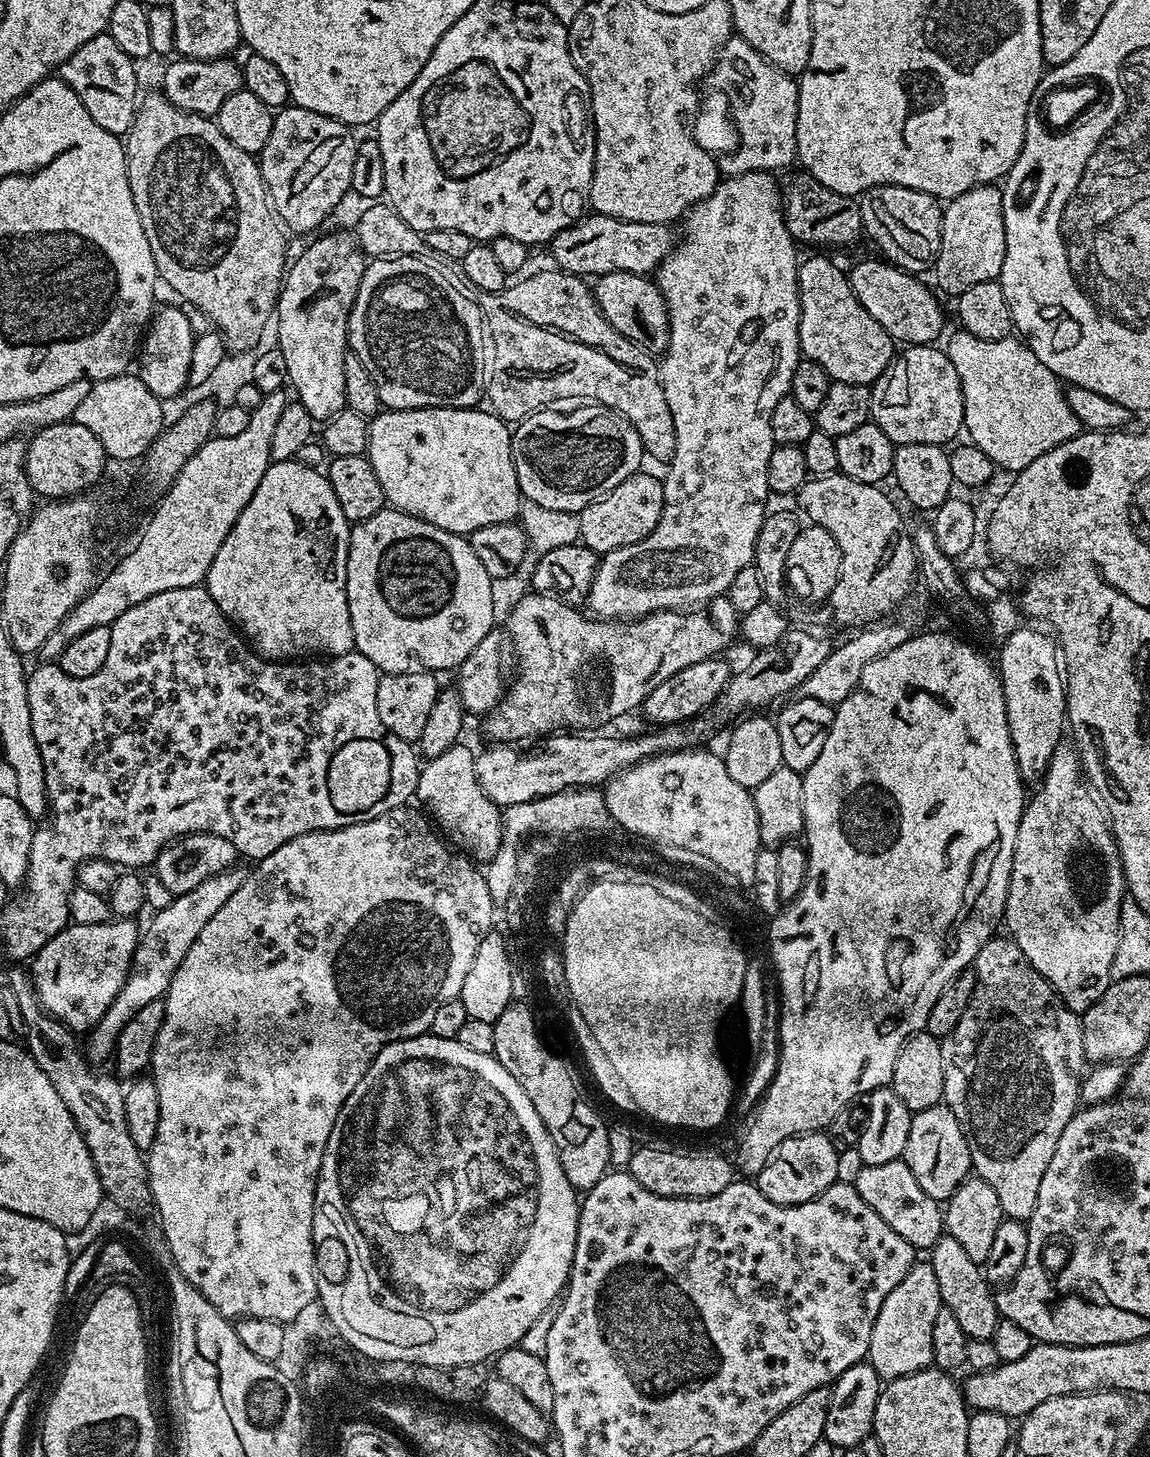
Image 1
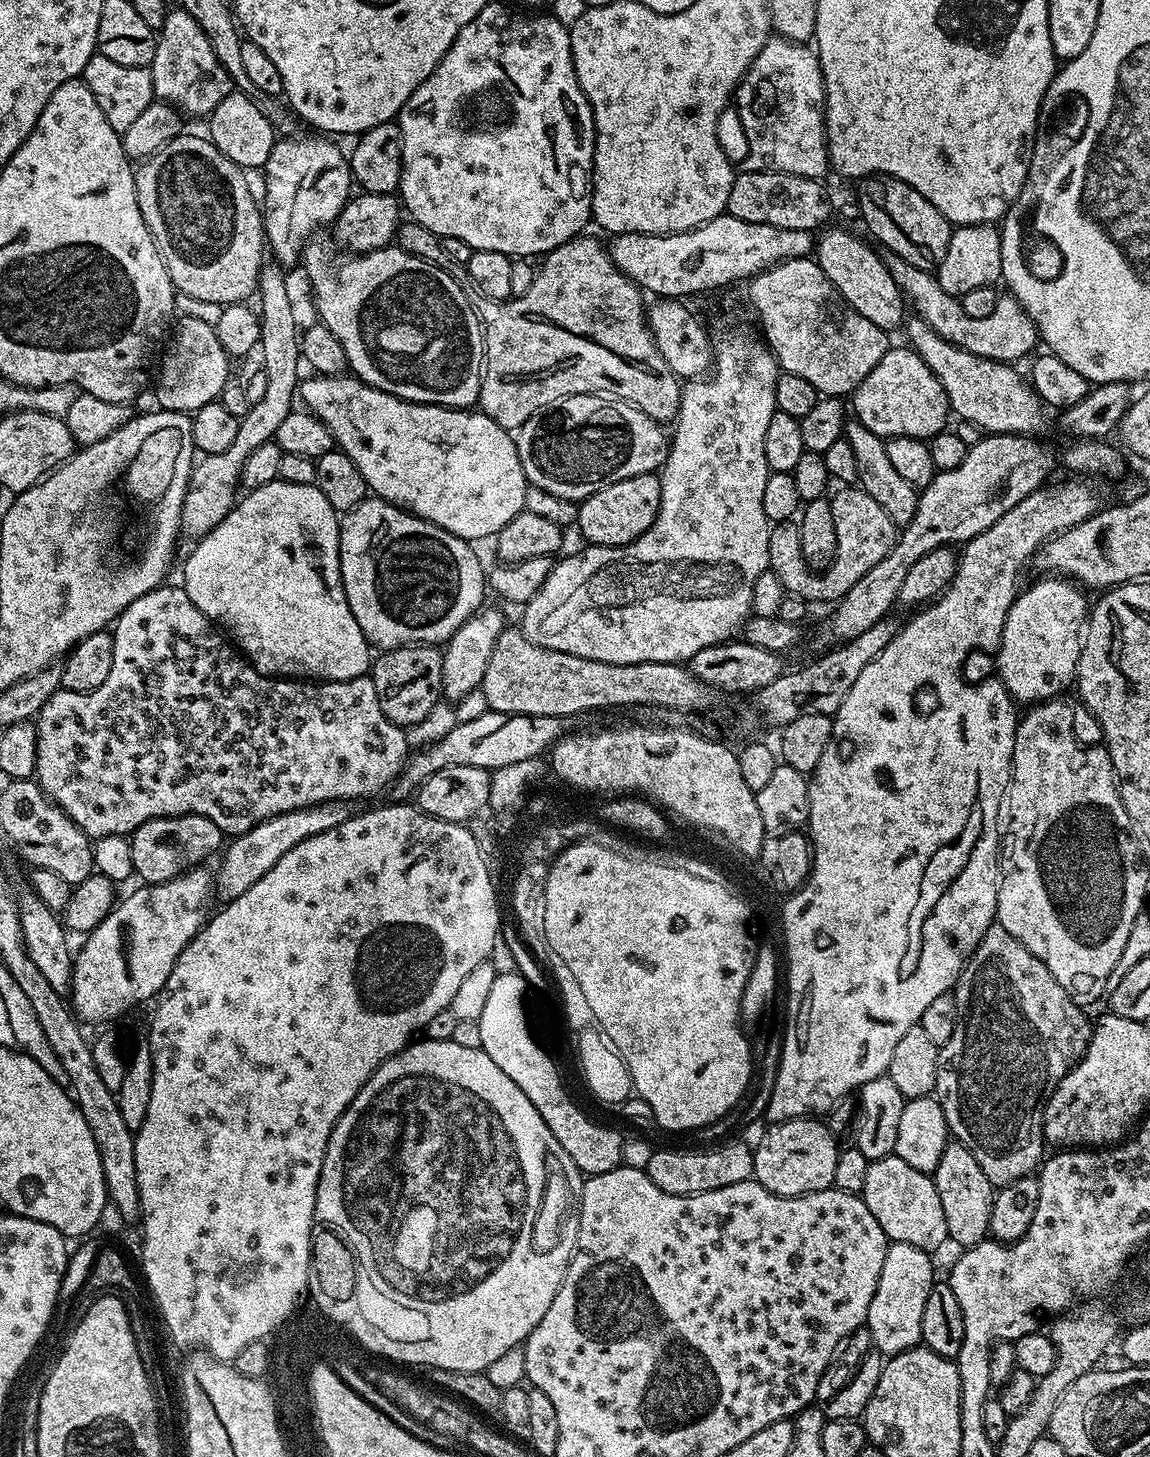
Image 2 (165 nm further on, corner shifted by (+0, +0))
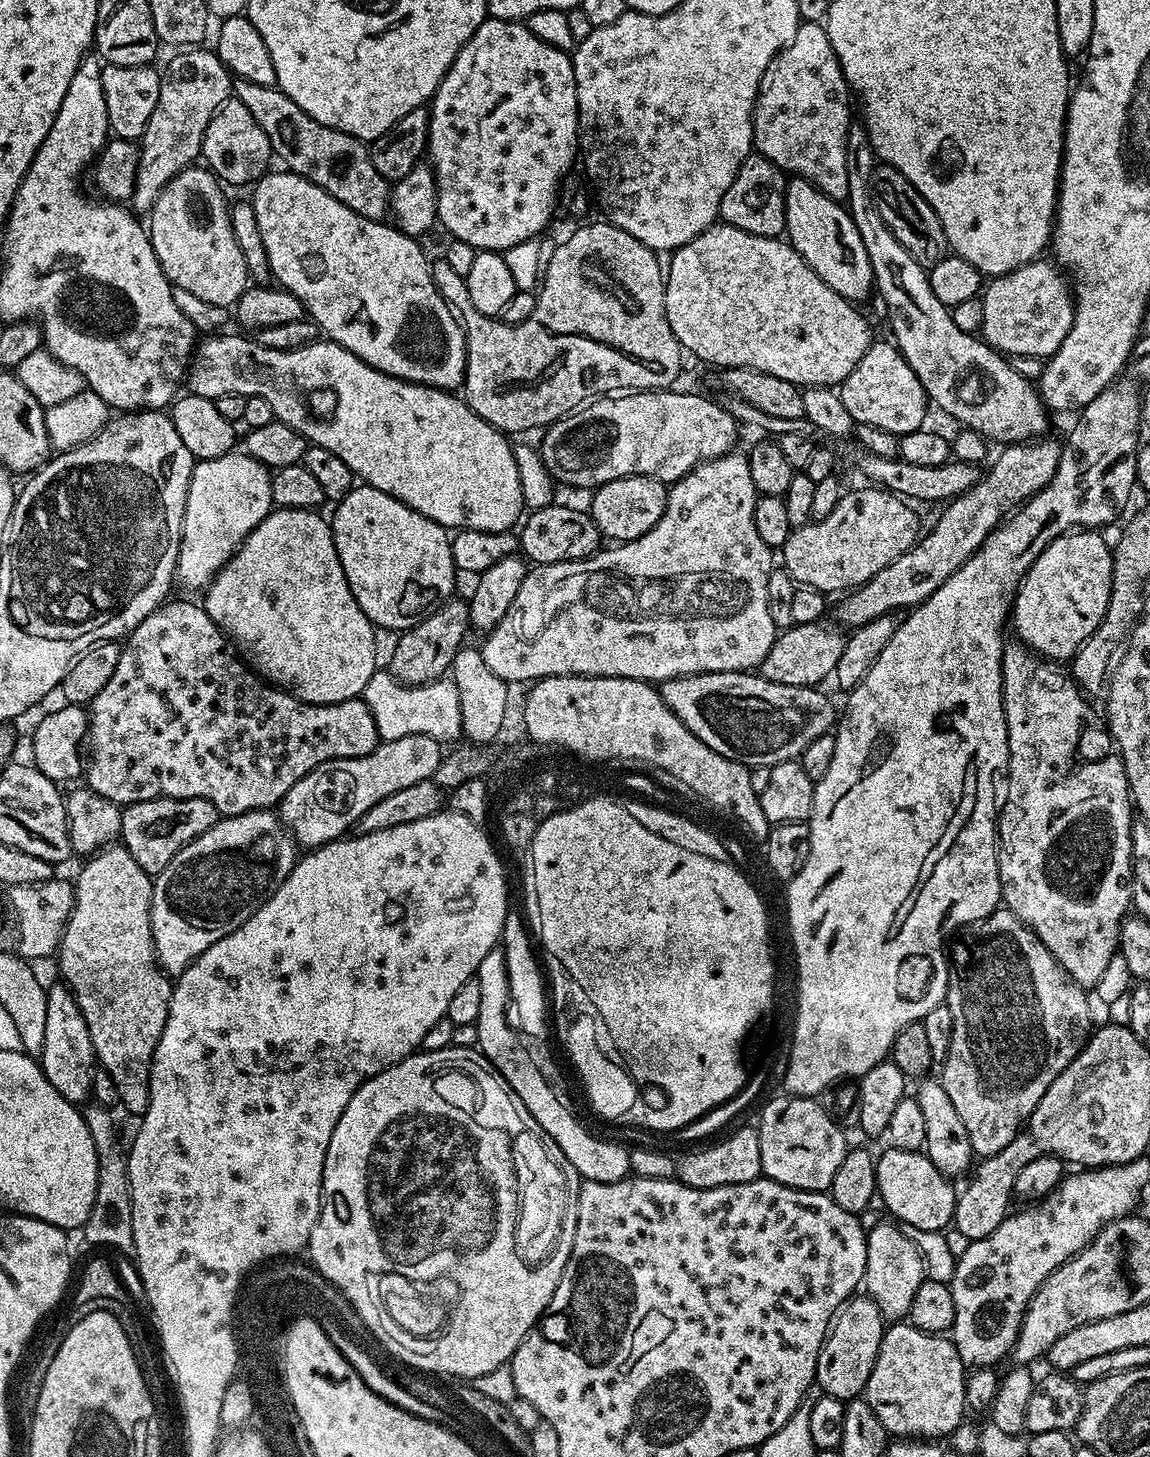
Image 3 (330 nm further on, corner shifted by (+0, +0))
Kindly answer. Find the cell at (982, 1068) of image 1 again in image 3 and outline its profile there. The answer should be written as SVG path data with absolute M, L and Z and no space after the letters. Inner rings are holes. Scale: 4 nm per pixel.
M1007 906L997 908L995 912L986 918L976 920L973 924L964 925L963 928L959 929L959 936L960 941L956 944L956 960L954 956L955 967L948 974L948 995L946 997L950 1018L954 1018L954 1026L952 1027L948 1055L942 1061L944 1069L938 1073L938 1079L940 1085L946 1090L946 1095L950 1097L950 1102L954 1102L954 1110L958 1110L958 1114L962 1117L962 1123L966 1125L966 1131L970 1133L970 1146L973 1153L977 1157L983 1158L998 1154L1004 1147L1009 1146L1011 1140L1028 1123L1028 1119L1031 1118L1038 1102L1042 1100L1046 1090L1050 1089L1050 1084L1074 1062L1076 1056L1083 1050L1094 1025L1087 1006L1087 991L1081 984L1074 982L1074 978L1070 978L1070 974L1066 974L1066 970L1054 958L1054 954L1050 954L1050 950L1046 950L1043 942Z

